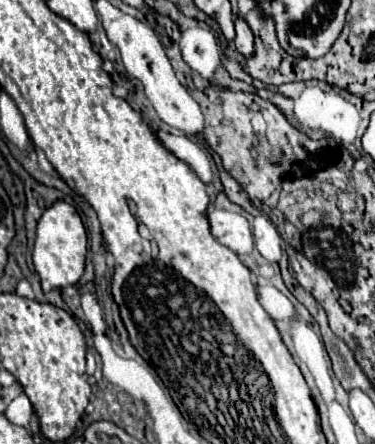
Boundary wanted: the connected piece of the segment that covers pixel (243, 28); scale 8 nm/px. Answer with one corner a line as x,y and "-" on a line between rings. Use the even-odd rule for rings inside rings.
235,16
235,32
237,32
235,40
233,40
235,48
241,54
249,56
253,52
253,34
251,34
251,28
247,26
247,22
241,16

